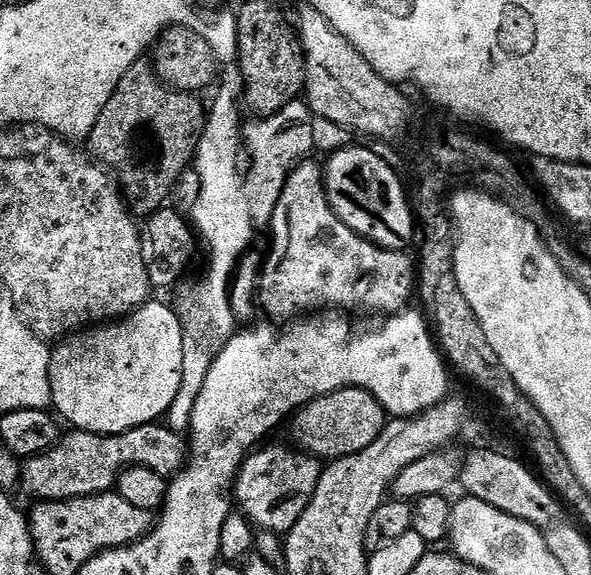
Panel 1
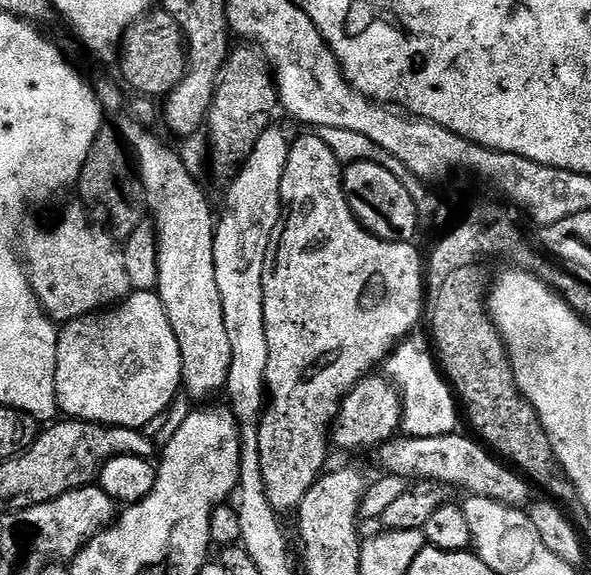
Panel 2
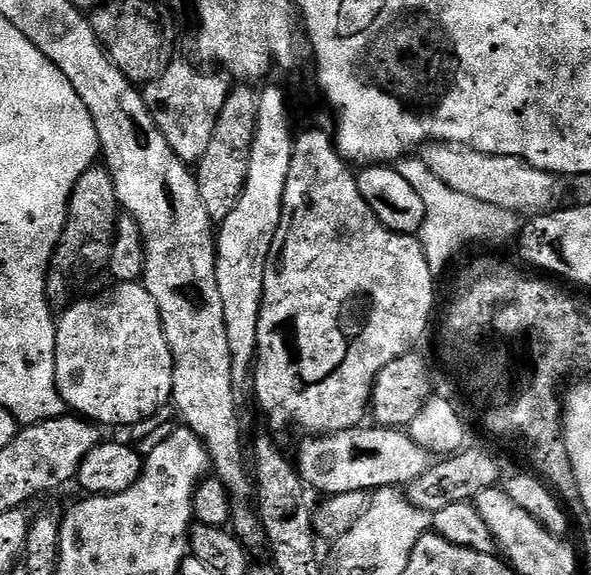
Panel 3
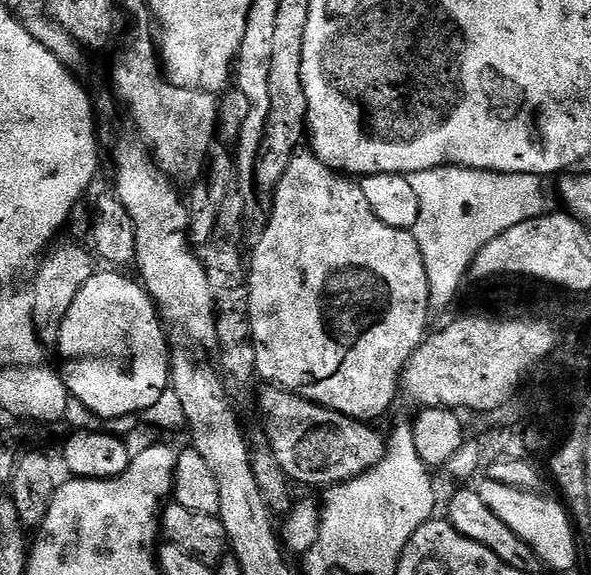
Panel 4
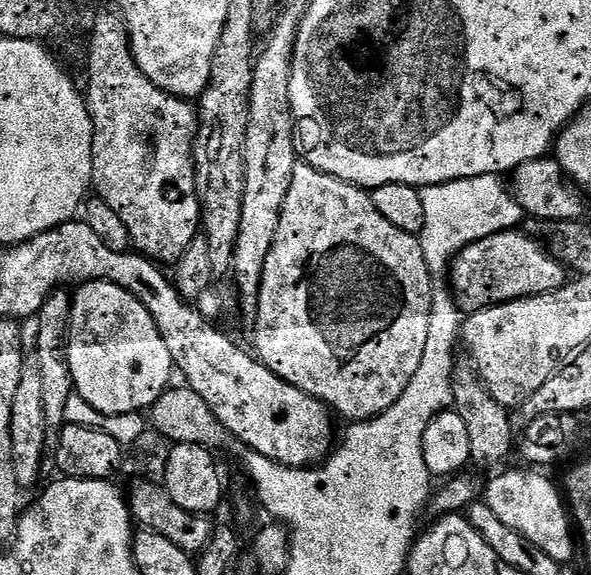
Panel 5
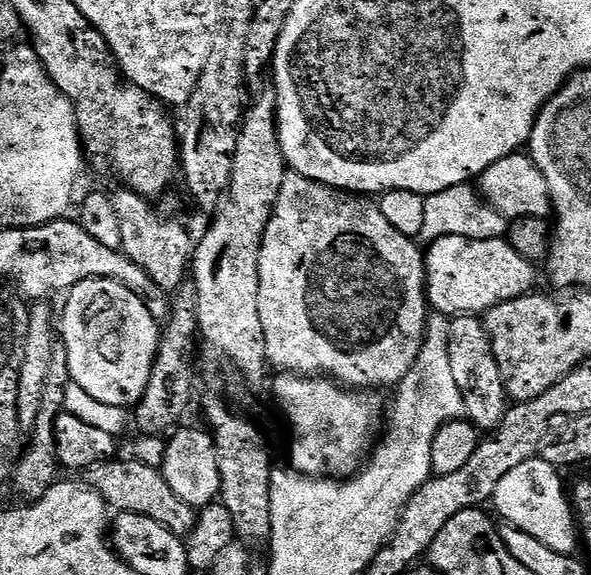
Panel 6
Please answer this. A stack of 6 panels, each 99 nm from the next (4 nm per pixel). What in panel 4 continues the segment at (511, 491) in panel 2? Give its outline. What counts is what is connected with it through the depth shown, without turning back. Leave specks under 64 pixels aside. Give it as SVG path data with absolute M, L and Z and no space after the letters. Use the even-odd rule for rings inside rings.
M275 386L265 387L260 396L260 412L264 415L262 434L278 458L288 479L297 485L309 484L312 488L327 490L338 484L347 484L365 476L384 460L385 437L375 432L371 423L351 420L329 408L323 408L315 400L295 396Z

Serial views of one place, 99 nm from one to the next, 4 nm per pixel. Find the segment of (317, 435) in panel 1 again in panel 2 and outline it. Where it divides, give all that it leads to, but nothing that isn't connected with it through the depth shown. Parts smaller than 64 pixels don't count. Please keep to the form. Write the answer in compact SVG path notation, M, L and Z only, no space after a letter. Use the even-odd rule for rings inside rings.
M369 374L359 380L340 403L340 413L336 415L336 423L330 429L330 440L335 447L337 444L348 452L356 452L359 448L374 450L388 443L401 431L404 405L400 399L400 393L387 375L376 375Z

